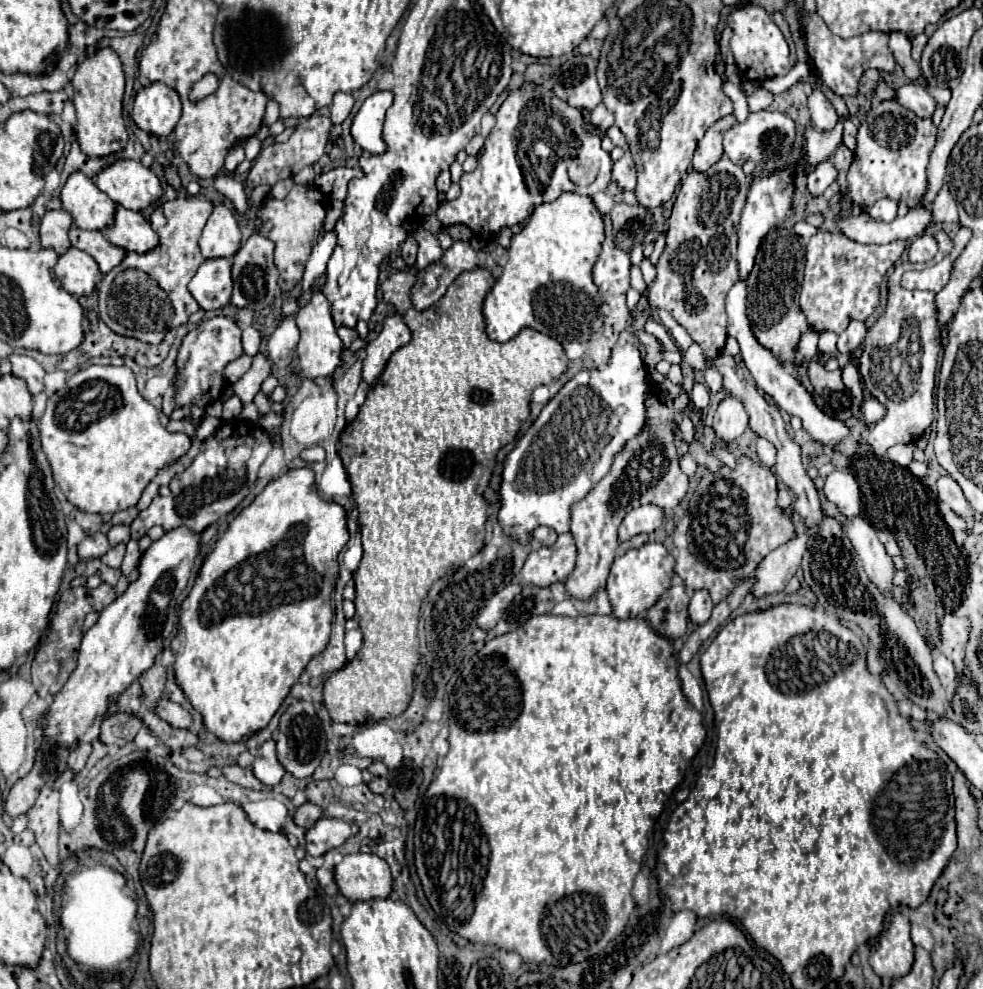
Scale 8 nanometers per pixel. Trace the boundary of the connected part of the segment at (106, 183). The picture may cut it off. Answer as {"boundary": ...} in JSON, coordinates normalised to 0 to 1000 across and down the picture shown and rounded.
{"boundary":[[[118,162],[98,176],[98,188],[118,206],[138,214],[165,200],[163,182],[140,162]]]}

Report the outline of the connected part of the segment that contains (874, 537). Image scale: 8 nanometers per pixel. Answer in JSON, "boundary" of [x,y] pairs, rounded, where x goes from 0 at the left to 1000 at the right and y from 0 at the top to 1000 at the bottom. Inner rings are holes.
{"boundary":[[[852,520],[852,526],[857,530],[857,536],[865,544],[869,556],[873,558],[873,562],[877,566],[877,572],[879,572],[879,576],[883,580],[883,584],[895,597],[905,597],[911,603],[911,607],[916,611],[920,611],[920,599],[914,593],[907,590],[907,582],[909,582],[907,564],[901,560],[897,548],[893,546],[893,540],[885,532],[885,528],[879,526],[877,522],[861,524],[857,520]]]}

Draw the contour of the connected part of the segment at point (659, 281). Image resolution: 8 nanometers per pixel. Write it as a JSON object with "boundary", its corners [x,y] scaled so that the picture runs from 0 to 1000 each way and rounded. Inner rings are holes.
{"boundary":[[[734,158],[722,172],[718,174],[700,174],[694,190],[688,198],[684,216],[680,220],[680,237],[678,251],[667,269],[667,283],[659,289],[659,305],[661,309],[678,311],[692,330],[700,334],[704,344],[712,348],[718,356],[718,362],[724,364],[732,358],[739,346],[739,297],[745,287],[751,283],[751,265],[749,265],[749,231],[753,222],[753,214],[759,204],[761,184],[753,168],[749,168],[741,158]]]}

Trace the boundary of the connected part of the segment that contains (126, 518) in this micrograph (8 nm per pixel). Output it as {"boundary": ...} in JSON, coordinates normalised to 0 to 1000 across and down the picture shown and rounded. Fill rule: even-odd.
{"boundary":[[[130,514],[128,518],[118,518],[114,522],[114,530],[128,530],[130,532],[138,520],[140,520],[140,514]]]}

